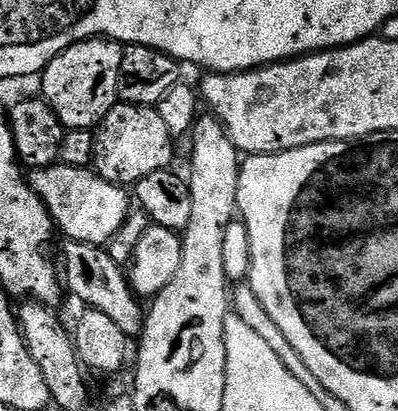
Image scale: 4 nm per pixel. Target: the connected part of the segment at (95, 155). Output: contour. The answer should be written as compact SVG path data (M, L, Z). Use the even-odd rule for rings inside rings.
M117 101L116 105L110 108L107 116L100 121L100 125L95 127L94 141L90 146L90 162L102 180L115 186L132 188L138 180L142 180L142 176L150 176L150 172L167 170L173 165L172 144L174 137L166 128L165 121L159 116L156 106L139 106Z

